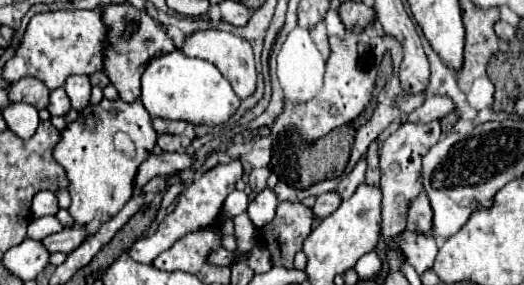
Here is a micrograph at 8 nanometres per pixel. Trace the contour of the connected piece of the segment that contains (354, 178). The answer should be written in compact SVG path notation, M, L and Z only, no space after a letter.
M361 157L357 161L357 165L353 167L353 171L349 175L341 177L341 183L337 187L337 193L341 195L341 199L349 199L355 193L355 189L365 181L365 171L367 171L367 161L365 161L365 157Z

